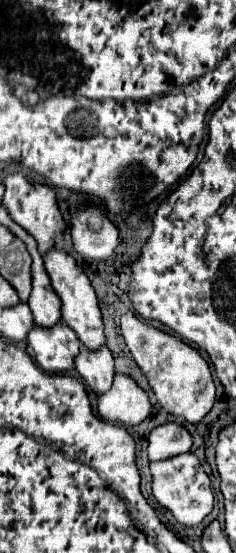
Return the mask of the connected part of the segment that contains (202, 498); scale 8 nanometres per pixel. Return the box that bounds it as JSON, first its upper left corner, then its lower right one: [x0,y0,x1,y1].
[151,452,213,528]

